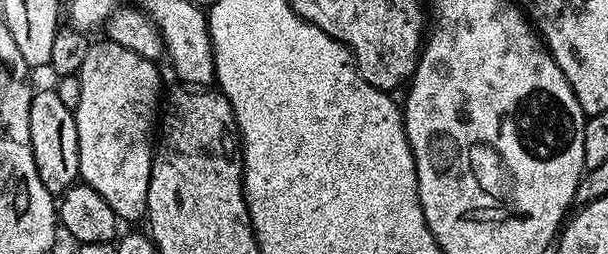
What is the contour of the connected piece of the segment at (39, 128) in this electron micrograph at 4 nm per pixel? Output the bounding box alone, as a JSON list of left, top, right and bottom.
[31,90,81,196]

